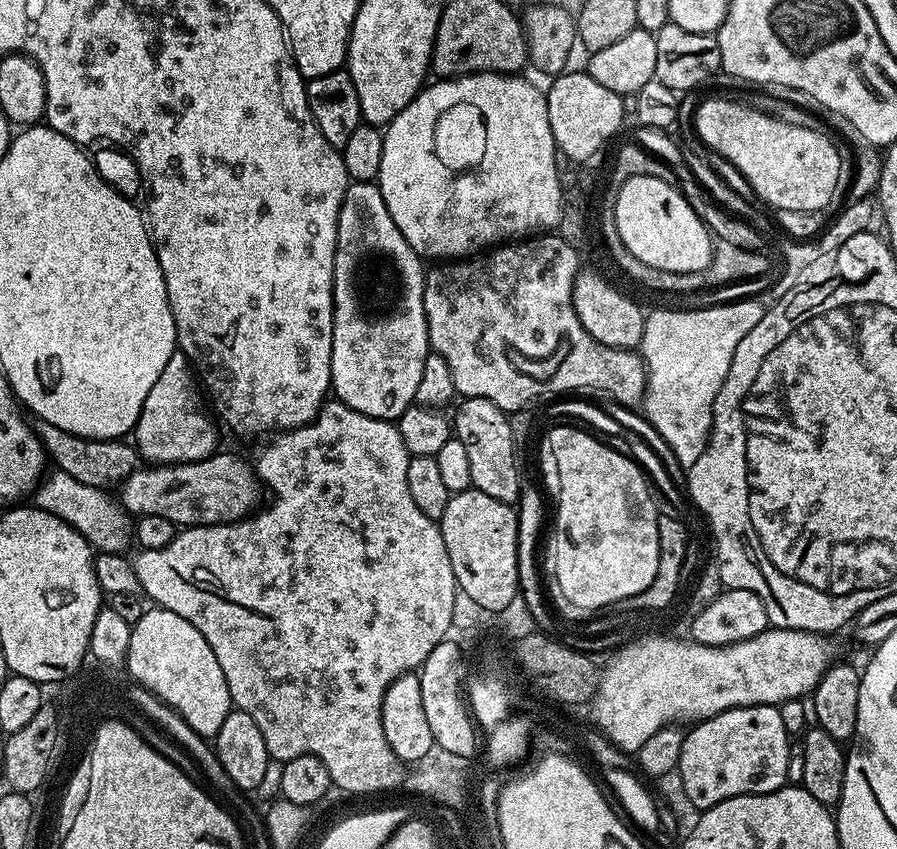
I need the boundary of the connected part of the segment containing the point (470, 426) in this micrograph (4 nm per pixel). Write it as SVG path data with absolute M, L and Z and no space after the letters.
M464 398L459 402L461 404L460 409L456 412L456 420L454 416L454 436L455 439L462 442L462 446L466 446L466 459L470 461L472 487L478 489L482 494L490 494L490 498L498 498L498 502L515 505L520 499L522 481L520 481L520 472L516 469L518 444L511 436L509 413L494 406L494 402L486 398Z

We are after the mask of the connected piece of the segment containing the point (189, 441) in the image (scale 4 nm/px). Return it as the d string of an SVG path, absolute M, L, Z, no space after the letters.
M177 350L170 362L166 362L166 370L158 374L158 382L154 382L150 394L146 394L146 402L142 402L142 412L134 429L134 447L143 459L144 456L148 459L145 461L149 465L184 464L188 460L201 460L217 451L217 421L204 413L205 397L202 392L200 397L199 391L197 373L189 364L188 357Z

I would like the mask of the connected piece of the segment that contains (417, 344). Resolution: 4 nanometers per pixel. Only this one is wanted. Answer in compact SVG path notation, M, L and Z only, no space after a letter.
M376 182L349 183L344 201L338 214L338 230L336 231L336 253L334 254L334 278L332 279L332 386L331 391L340 403L350 406L350 410L358 410L358 414L366 414L379 420L399 421L400 415L411 408L418 390L418 381L422 378L422 366L430 354L428 346L428 327L424 313L424 277L425 261L402 238L402 230L394 226L394 218L390 218L390 210L386 210L386 202L380 193L380 185Z

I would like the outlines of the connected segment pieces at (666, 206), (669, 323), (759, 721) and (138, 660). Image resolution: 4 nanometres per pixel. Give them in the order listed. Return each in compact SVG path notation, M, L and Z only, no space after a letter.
M632 177L622 182L618 190L614 218L618 222L618 234L622 234L622 242L638 262L646 262L646 266L674 272L702 273L711 262L712 233L701 213L692 209L692 204L679 192L675 183L668 183L656 177Z
M759 299L738 300L730 304L718 304L712 308L678 310L656 308L649 311L644 318L644 333L639 346L639 353L644 358L648 374L648 383L644 385L642 409L648 424L660 435L660 440L676 455L676 460L684 470L692 467L703 454L708 444L708 435L712 432L712 407L718 390L730 370L734 350L738 342L748 338L757 322L764 317L765 305Z
M755 704L745 708L731 708L689 728L692 729L684 732L682 754L678 758L676 771L682 778L682 790L686 790L686 798L690 798L696 808L703 810L735 796L766 794L789 783L787 758L790 733L783 725L782 714L777 705Z
M149 607L142 618L132 625L126 672L133 676L132 680L137 685L148 688L158 698L165 700L205 738L215 738L218 730L222 730L222 722L226 722L226 718L234 711L230 690L226 686L226 674L222 674L222 666L218 666L218 658L214 658L210 642L206 642L206 638L202 638L202 634L198 634L198 630L194 630L186 618L165 608Z

